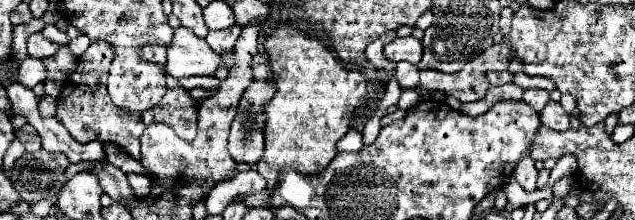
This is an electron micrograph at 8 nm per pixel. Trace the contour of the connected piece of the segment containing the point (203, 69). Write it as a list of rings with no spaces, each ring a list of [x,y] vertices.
[[[185,27],[175,29],[173,41],[167,45],[167,73],[171,77],[181,79],[181,77],[193,77],[193,75],[215,75],[215,69],[219,65],[221,65],[221,55],[217,55],[205,43],[205,39],[195,37],[195,33],[191,33],[191,29],[185,29]]]

